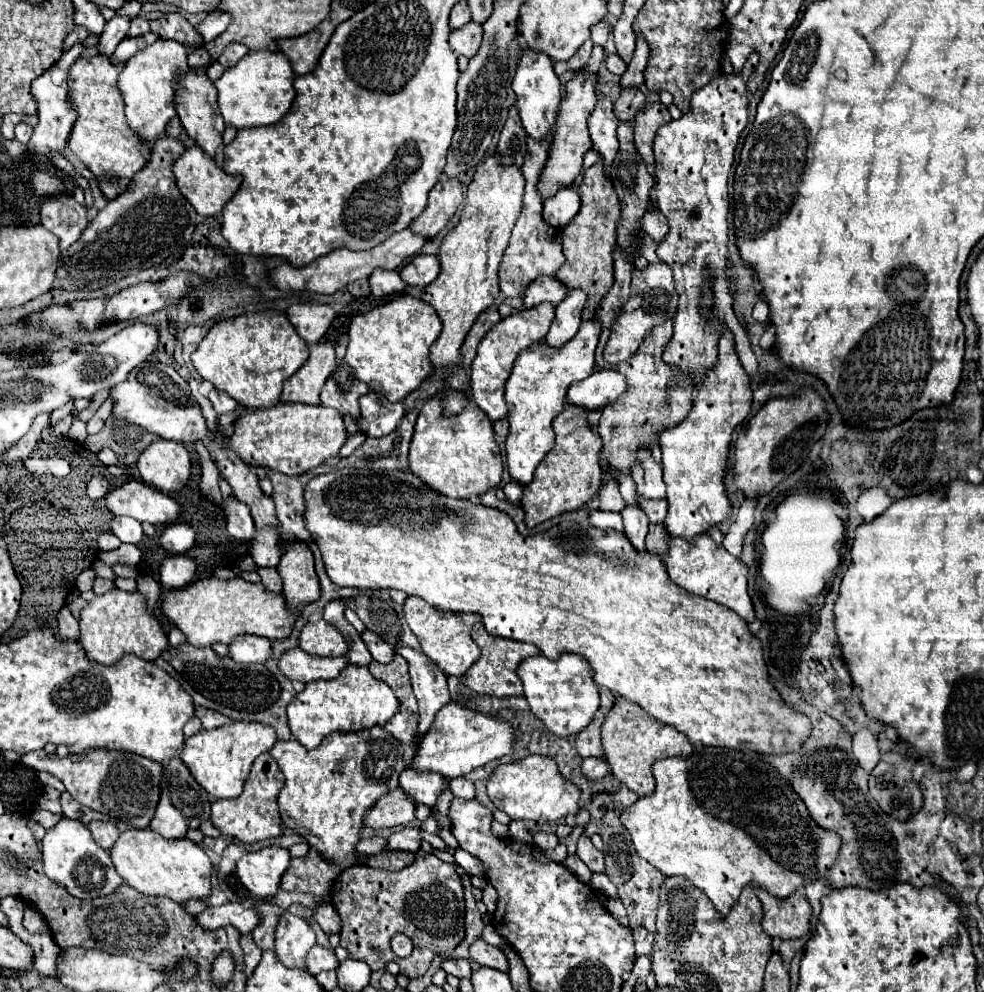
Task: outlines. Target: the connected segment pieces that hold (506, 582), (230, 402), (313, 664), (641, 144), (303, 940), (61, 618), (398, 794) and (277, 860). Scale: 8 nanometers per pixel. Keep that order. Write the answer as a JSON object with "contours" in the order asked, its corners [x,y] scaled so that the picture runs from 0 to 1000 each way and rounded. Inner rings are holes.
{"contours":[[[[349,472],[334,478],[324,478],[318,484],[312,486],[312,514],[308,518],[310,532],[316,536],[320,548],[326,554],[330,575],[338,589],[342,591],[357,591],[357,593],[371,593],[371,595],[389,595],[389,593],[403,593],[414,599],[426,601],[432,607],[436,607],[440,613],[448,617],[483,617],[493,623],[495,637],[501,641],[511,641],[527,647],[544,649],[552,661],[558,665],[568,663],[572,657],[590,659],[601,675],[603,685],[607,692],[619,694],[623,700],[629,700],[645,710],[649,710],[658,720],[668,724],[674,730],[682,730],[692,740],[700,744],[700,748],[712,748],[716,752],[733,752],[733,754],[745,754],[745,756],[763,756],[771,762],[792,762],[792,760],[804,760],[816,752],[816,748],[824,740],[824,726],[818,720],[812,720],[806,712],[798,710],[794,700],[788,696],[788,692],[782,688],[779,669],[773,659],[773,645],[761,635],[759,627],[751,623],[745,615],[739,615],[739,611],[731,611],[729,607],[723,607],[718,603],[710,603],[706,599],[700,599],[698,595],[692,595],[680,585],[676,569],[664,560],[655,558],[649,560],[635,538],[625,534],[609,534],[590,530],[586,526],[566,528],[564,534],[560,534],[560,540],[554,542],[552,538],[546,538],[542,542],[532,542],[523,530],[523,526],[509,514],[481,508],[479,504],[462,504],[448,500],[440,494],[436,494],[424,480],[418,476],[379,476],[379,474],[361,474],[361,472]]],[[[218,391],[212,395],[212,403],[216,405],[216,411],[218,411],[218,415],[223,419],[225,417],[235,417],[235,415],[239,415],[243,411],[243,405],[241,403],[237,403],[235,399],[231,399],[229,395],[223,395]]],[[[306,653],[294,655],[286,661],[284,673],[294,685],[304,685],[304,688],[318,688],[318,685],[336,685],[340,683],[355,665],[351,661],[347,663],[328,663],[328,661],[318,661],[310,659]]],[[[666,103],[666,105],[660,105],[655,107],[653,113],[647,115],[645,123],[643,123],[643,129],[645,129],[645,149],[649,153],[649,157],[655,161],[658,165],[658,171],[660,175],[664,177],[666,181],[666,159],[664,159],[664,141],[666,141],[666,135],[672,127],[676,127],[678,123],[682,123],[682,115],[680,111],[672,105],[672,103]]],[[[288,919],[279,938],[279,962],[284,970],[288,970],[292,976],[312,980],[310,964],[318,954],[320,940],[314,935],[314,931],[304,923]]],[[[64,611],[58,619],[58,631],[60,631],[60,639],[72,645],[80,643],[80,627],[78,623],[72,619],[70,611]]],[[[401,794],[373,819],[371,833],[375,835],[412,833],[422,825],[422,817],[424,808],[410,794]]],[[[273,853],[247,863],[241,869],[241,883],[257,905],[271,905],[282,901],[294,867],[296,863],[290,855]]]]}

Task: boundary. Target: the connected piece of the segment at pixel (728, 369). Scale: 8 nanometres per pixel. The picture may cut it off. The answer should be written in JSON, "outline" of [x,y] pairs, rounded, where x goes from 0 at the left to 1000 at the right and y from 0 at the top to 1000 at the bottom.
{"outline":[[[737,333],[731,343],[731,363],[727,373],[716,379],[702,415],[694,425],[670,440],[674,456],[674,486],[678,488],[680,506],[674,528],[680,542],[706,542],[743,520],[743,504],[737,494],[741,448],[745,433],[759,421],[763,403],[761,379],[749,361],[745,337]]]}

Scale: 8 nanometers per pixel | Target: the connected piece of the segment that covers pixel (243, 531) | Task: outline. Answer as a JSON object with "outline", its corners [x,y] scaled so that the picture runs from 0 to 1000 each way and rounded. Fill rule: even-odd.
{"outline":[[[233,502],[229,506],[229,518],[231,518],[231,536],[241,544],[255,546],[259,540],[259,530],[253,512],[241,502]]]}

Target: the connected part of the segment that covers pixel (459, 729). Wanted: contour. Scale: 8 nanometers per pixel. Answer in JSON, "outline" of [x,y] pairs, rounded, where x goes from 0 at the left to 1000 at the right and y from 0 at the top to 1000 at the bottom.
{"outline":[[[456,708],[444,718],[438,734],[424,748],[416,774],[426,780],[446,778],[454,784],[464,784],[493,772],[499,766],[519,762],[521,758],[523,758],[523,736],[515,726],[479,716],[464,708]]]}

